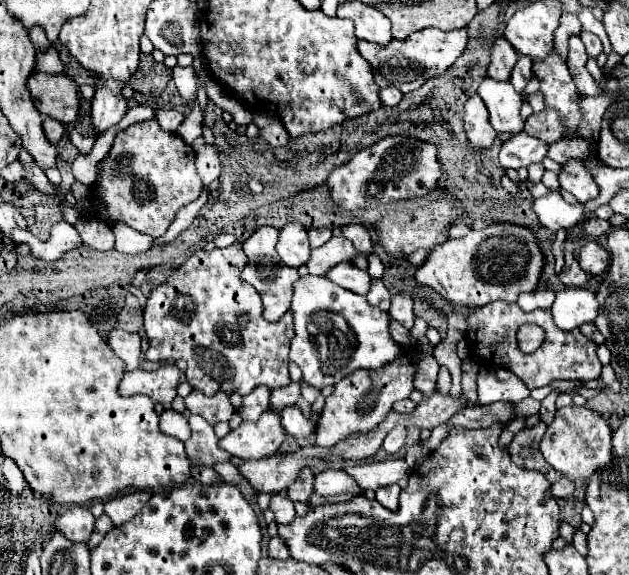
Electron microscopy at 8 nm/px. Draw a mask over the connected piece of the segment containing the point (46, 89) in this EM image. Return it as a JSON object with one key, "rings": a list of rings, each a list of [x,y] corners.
{"rings":[[[34,73],[28,79],[32,99],[48,117],[54,117],[66,125],[74,123],[82,109],[78,83],[66,73]]]}

